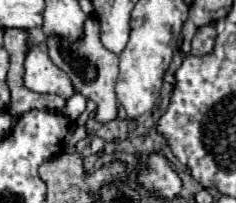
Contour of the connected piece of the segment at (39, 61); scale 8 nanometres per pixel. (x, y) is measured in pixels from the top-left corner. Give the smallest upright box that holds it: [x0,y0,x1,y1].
[24,42,74,98]

